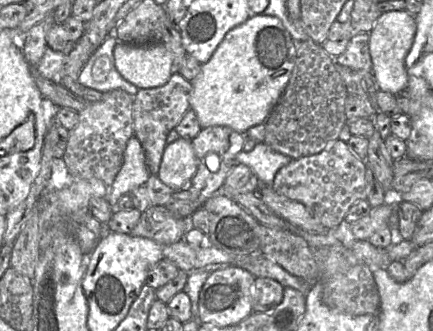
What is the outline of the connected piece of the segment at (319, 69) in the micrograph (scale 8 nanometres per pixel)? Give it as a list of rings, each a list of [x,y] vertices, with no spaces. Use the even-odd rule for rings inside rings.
[[[313,40],[296,42],[295,65],[291,77],[265,122],[264,142],[268,146],[283,155],[297,159],[318,154],[330,142],[339,139],[341,130],[347,124],[346,99],[348,90],[346,84],[340,80],[337,65],[342,66],[337,63],[336,58]]]

